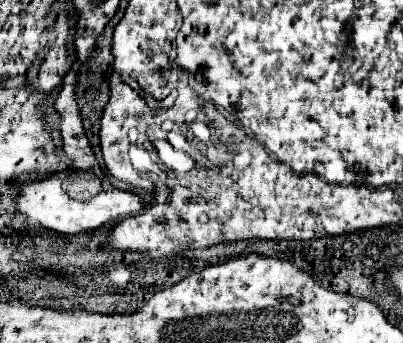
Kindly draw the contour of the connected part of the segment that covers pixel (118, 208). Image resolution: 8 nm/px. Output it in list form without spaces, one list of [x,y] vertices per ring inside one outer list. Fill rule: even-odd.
[[[33,182],[30,184],[20,185],[21,196],[17,198],[17,208],[19,212],[27,214],[29,218],[37,220],[41,226],[61,232],[61,234],[79,234],[79,232],[89,232],[95,228],[101,228],[105,222],[111,220],[119,220],[125,216],[133,216],[137,212],[141,212],[145,208],[143,200],[137,198],[137,194],[127,192],[127,190],[119,190],[115,186],[103,186],[103,192],[87,202],[75,202],[71,200],[62,185],[51,185],[51,183]],[[47,192],[49,194],[43,194]]]

